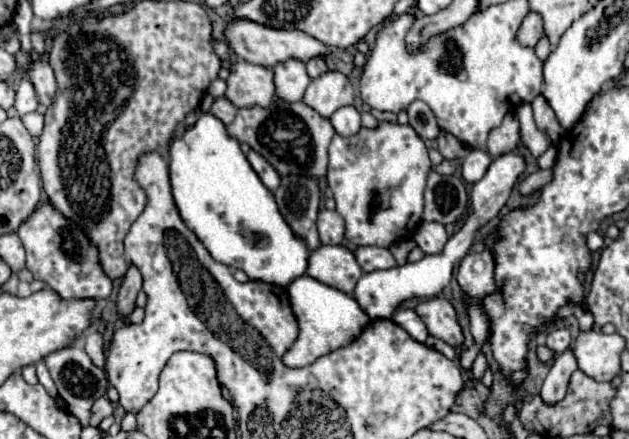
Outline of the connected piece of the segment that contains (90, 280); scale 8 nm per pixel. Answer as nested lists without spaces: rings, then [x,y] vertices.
[[[50,202],[42,204],[18,228],[18,236],[26,250],[26,268],[34,274],[36,280],[44,280],[54,292],[58,292],[60,298],[66,300],[90,298],[94,302],[100,302],[110,296],[112,280],[104,276],[96,248],[92,248],[84,232],[80,232],[80,228],[76,228],[76,224],[72,224],[70,220],[64,220],[64,216],[60,216],[60,212],[56,212]]]

